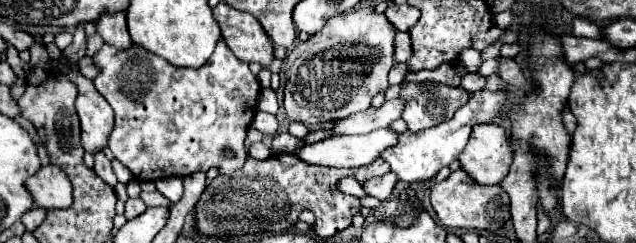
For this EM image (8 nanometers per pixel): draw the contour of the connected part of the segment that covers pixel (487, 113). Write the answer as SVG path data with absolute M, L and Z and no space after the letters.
M476 91L472 93L472 97L468 99L466 105L462 105L454 117L446 123L440 123L438 127L430 127L426 131L420 131L418 135L406 131L402 135L398 135L398 143L384 149L380 153L382 159L386 159L392 167L392 171L398 175L400 181L406 183L414 183L414 181L426 181L430 177L434 177L442 167L448 167L454 159L458 159L458 155L462 153L462 149L468 143L468 135L472 131L474 125L480 123L492 123L494 117L502 111L506 111L508 107L508 93L506 91Z

